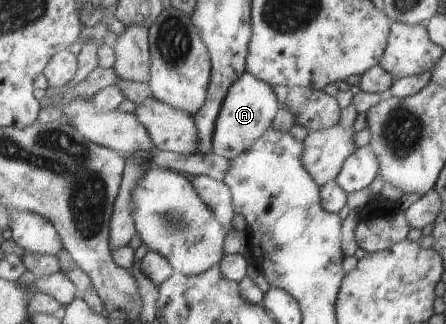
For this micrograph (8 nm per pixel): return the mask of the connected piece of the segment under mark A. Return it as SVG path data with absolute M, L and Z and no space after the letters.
M243 73L239 80L229 89L222 104L216 129L213 133L212 152L228 158L230 161L240 154L254 148L261 137L273 126L277 112L281 110L273 88L268 82L255 78L251 73Z

